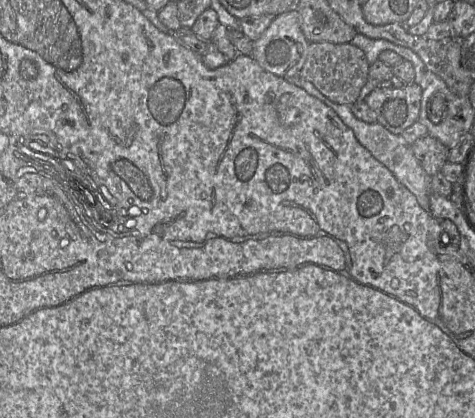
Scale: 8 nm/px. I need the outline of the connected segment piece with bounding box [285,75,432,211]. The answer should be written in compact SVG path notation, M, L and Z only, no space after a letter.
M300 75L285 78L288 82L293 83L302 89L304 89L311 96L316 97L327 106L332 108L336 114L341 118L341 120L353 130L356 139L359 143L364 146L372 156L387 167L395 178L405 186L418 200L419 204L426 210L430 211L430 180L431 177L428 175L419 161L415 157L411 144L408 144L400 134L394 134L386 129L380 123L366 123L362 120L356 118L351 110L350 105L337 104L331 101L329 98L324 96L319 90L309 81L304 80Z

